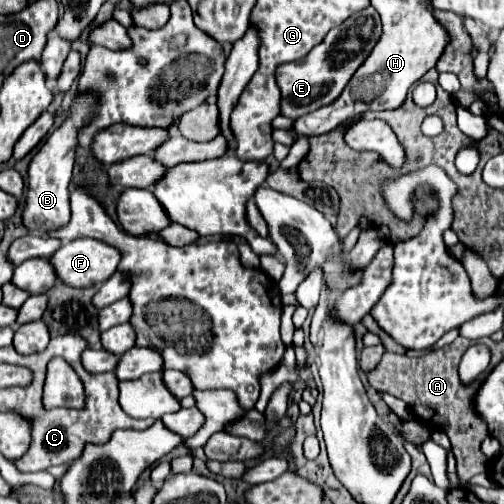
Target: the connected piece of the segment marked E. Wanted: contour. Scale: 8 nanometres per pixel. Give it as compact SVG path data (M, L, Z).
M373 6L355 12L341 26L333 28L321 44L317 44L303 60L289 62L277 68L277 84L281 88L281 114L299 118L321 106L329 106L339 98L351 76L367 60L381 36L381 20Z

